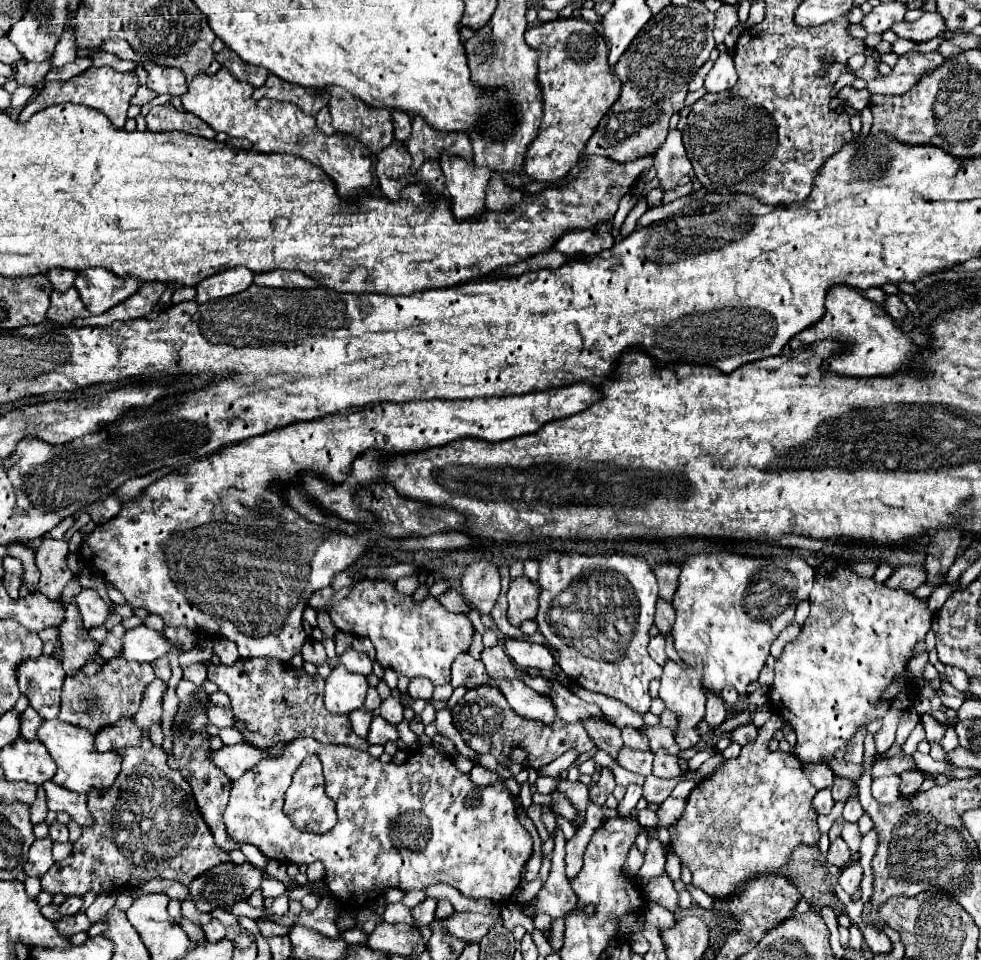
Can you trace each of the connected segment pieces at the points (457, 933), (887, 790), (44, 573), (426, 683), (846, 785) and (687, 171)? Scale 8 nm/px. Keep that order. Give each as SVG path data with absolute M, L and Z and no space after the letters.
M454 913L448 919L440 919L440 925L454 937L478 943L492 927L492 919L478 913Z
M900 775L880 777L872 783L872 795L878 803L894 803L900 799Z
M44 537L40 549L36 551L36 567L40 571L38 589L48 599L60 599L62 589L72 579L72 571L66 567L68 543Z
M414 677L410 681L410 687L408 687L408 693L414 699L430 699L432 691L434 691L434 685L432 685L432 681L428 677Z
M836 777L836 783L832 787L832 797L834 801L848 801L850 799L850 791L852 791L852 781L846 777Z
M672 129L668 133L666 141L654 155L654 169L664 193L676 189L682 177L692 175L692 163L686 157L686 149L682 145L682 131Z

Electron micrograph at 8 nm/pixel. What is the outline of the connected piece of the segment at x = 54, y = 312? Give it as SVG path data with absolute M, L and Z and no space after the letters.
M70 287L64 295L56 295L52 291L50 295L50 309L48 309L48 319L60 325L70 325L70 321L78 317L90 317L84 305L80 303L80 295L74 287Z

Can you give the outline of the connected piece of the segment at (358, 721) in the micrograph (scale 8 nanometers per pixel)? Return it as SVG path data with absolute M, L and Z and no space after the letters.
M360 707L360 709L352 711L348 717L350 717L350 723L352 723L354 733L356 733L356 735L360 735L360 737L366 737L366 735L368 735L368 731L370 731L372 713L370 713L370 711L366 711L364 707Z

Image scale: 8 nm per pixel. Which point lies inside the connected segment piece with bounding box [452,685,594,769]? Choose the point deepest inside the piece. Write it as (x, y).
(486, 723)

